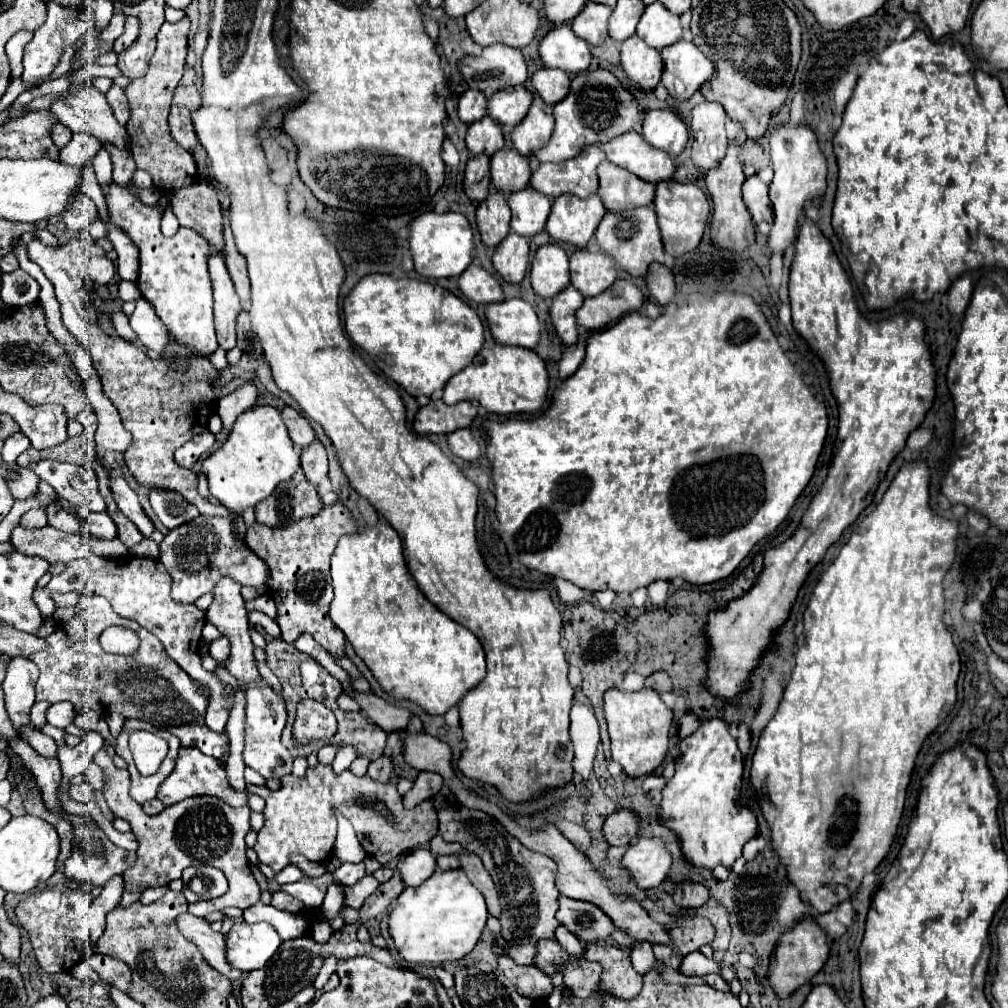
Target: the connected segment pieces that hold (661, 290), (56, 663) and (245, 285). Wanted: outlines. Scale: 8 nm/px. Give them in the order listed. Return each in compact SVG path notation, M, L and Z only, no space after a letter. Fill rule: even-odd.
M660 262L650 264L648 274L646 274L646 286L648 286L648 292L658 300L660 306L666 306L670 298L674 296L672 272Z
M96 596L94 598L94 606L82 610L76 618L68 620L68 622L60 622L56 626L56 630L46 638L50 644L48 654L34 654L32 662L40 668L40 678L36 682L36 700L48 700L48 702L62 702L68 700L74 704L76 712L86 712L86 710L96 710L98 714L110 714L110 712L120 712L124 718L142 718L144 722L150 722L156 730L166 730L174 736L180 738L182 746L194 746L198 750L202 750L204 754L210 754L218 760L226 758L230 754L230 740L226 732L214 732L204 724L204 716L208 710L208 694L204 694L202 690L198 690L194 686L194 680L162 650L162 644L142 626L138 626L138 622L134 620L124 620L118 614L112 612L110 604ZM108 626L128 626L130 630L136 630L140 636L140 648L134 656L126 658L126 656L116 656L116 654L108 654L100 648L100 634L108 628Z
M224 220L224 258L226 258L228 274L236 286L236 294L240 296L240 300L250 300L250 280L246 274L246 262L234 246L234 238L230 234L226 220Z

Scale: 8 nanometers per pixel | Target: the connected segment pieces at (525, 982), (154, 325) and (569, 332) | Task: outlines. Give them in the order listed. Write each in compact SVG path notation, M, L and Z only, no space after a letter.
M500 956L498 958L498 966L504 972L504 976L508 980L512 980L512 984L518 990L518 994L522 994L522 996L530 996L530 998L536 1000L536 998L550 996L554 992L552 980L546 978L546 974L542 974L534 966L518 966L508 956Z
M144 298L136 300L136 310L128 318L128 322L144 348L162 352L162 346L166 346L166 328L158 322L158 316L154 314L150 302L146 302Z
M566 286L552 300L552 308L550 308L552 324L566 346L576 344L578 340L578 328L576 328L574 316L576 316L576 310L582 306L582 302L584 302L584 296L574 286Z

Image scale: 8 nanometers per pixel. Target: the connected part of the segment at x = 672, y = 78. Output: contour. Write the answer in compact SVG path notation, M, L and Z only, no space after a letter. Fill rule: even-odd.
M686 40L666 46L662 62L662 84L676 100L688 100L714 74L714 64Z

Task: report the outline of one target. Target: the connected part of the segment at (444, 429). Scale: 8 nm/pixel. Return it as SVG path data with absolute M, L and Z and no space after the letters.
M430 400L418 410L414 420L414 430L418 434L452 434L458 428L472 424L480 404L478 402L458 402L448 406L444 400Z

